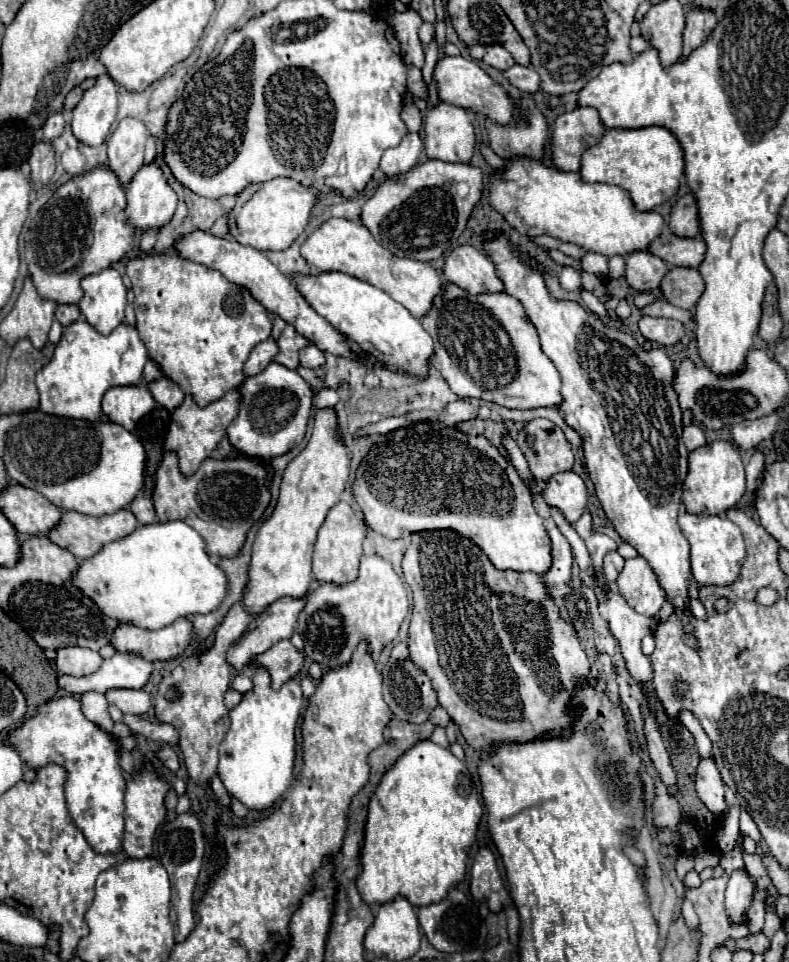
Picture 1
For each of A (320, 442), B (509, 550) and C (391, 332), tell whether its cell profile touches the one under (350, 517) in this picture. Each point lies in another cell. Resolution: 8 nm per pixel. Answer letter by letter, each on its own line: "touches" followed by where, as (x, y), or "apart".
A: touches (315, 541)
B: touches (361, 517)
C: apart

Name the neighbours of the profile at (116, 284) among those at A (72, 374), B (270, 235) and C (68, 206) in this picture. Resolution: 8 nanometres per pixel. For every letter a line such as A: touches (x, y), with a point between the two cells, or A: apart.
A: touches (98, 331)
B: apart
C: touches (86, 276)

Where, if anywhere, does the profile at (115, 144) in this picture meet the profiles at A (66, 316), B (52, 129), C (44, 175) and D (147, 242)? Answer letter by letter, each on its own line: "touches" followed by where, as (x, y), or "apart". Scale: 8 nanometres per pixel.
A: apart
B: apart
C: apart
D: apart

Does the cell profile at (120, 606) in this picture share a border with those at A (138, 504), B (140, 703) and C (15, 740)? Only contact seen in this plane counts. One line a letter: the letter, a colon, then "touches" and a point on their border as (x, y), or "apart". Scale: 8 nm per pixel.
A: touches (147, 523)
B: apart
C: apart

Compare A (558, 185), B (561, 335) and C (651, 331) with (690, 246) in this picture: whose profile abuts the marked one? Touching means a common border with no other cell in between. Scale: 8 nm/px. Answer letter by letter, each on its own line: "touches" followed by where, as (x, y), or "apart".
A: touches (654, 239)
B: apart
C: apart

